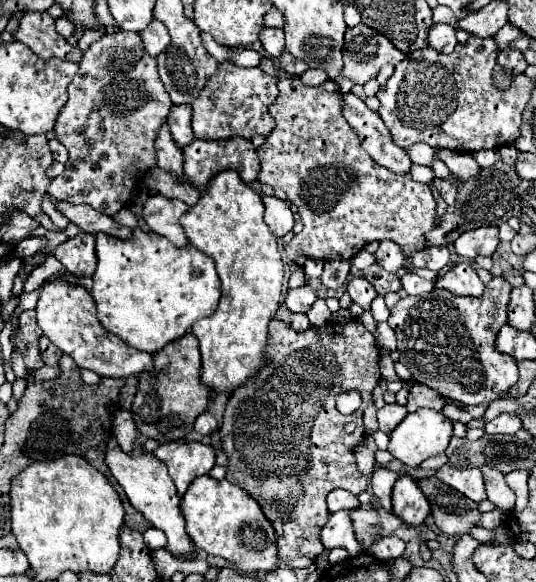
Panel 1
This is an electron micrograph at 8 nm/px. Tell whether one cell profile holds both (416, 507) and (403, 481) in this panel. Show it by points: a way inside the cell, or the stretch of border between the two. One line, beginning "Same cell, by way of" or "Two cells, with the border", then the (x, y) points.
Same cell, by way of (411, 494)

